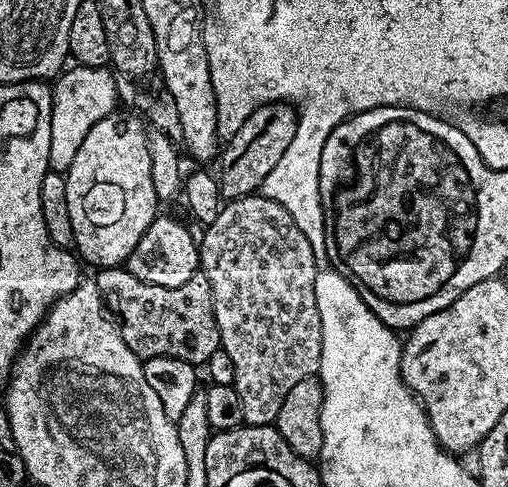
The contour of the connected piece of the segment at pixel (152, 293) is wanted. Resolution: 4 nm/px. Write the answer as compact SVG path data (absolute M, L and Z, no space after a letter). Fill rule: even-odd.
M128 267L102 268L95 276L105 309L113 317L123 342L142 361L156 356L179 358L194 366L208 365L211 354L220 349L221 335L215 322L211 282L198 271L183 286L151 286L139 282Z

